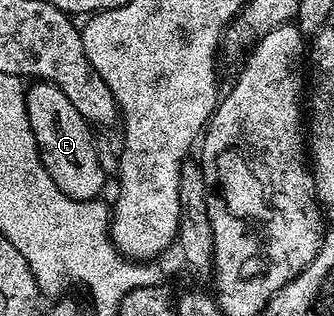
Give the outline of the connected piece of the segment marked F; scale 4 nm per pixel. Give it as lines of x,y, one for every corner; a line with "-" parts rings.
51,81
29,84
24,98
30,131
34,131
40,158
58,191
70,195
70,199
75,201
97,200
104,189
106,170
99,161
93,126
88,124
78,107
74,107
74,103
70,103
70,99
66,99
63,91

